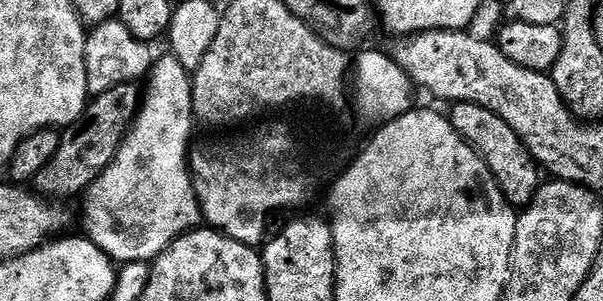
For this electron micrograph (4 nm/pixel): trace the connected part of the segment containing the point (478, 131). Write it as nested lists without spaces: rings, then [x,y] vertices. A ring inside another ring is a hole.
[[[468,101],[452,104],[450,109],[451,125],[462,135],[467,144],[475,146],[475,152],[487,164],[487,170],[499,184],[499,189],[509,204],[513,207],[530,205],[541,184],[541,178],[539,178],[541,169],[525,147],[523,140],[517,135],[517,131],[513,131],[513,127],[509,127],[509,123],[505,123],[505,119],[493,115],[493,111]]]

